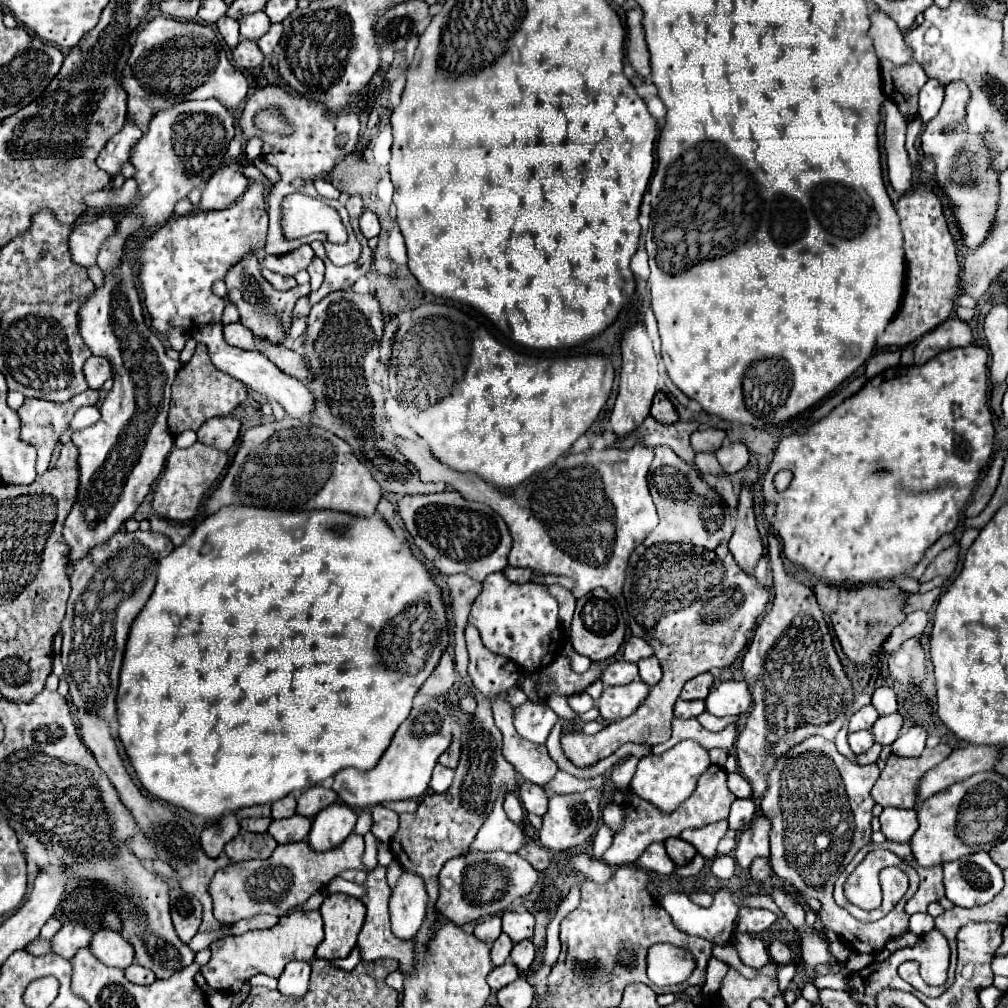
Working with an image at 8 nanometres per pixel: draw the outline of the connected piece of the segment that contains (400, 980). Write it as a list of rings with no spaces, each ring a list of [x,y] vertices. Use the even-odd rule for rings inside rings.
[[[400,969],[394,971],[394,973],[390,973],[390,975],[386,977],[386,985],[392,987],[394,991],[398,991],[398,993],[404,991],[404,981],[406,981],[406,975],[404,975]]]

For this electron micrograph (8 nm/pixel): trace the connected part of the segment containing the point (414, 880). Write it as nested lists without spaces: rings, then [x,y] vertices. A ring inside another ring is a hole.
[[[404,871],[390,897],[390,923],[398,939],[412,939],[424,921],[428,893],[422,877]]]

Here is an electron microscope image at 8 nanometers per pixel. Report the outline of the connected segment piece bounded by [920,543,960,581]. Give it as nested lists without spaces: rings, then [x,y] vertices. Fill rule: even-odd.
[[[954,543],[950,549],[942,551],[926,569],[924,577],[920,581],[930,581],[934,579],[936,575],[952,575],[956,565],[958,565],[958,551],[960,551],[960,545]]]

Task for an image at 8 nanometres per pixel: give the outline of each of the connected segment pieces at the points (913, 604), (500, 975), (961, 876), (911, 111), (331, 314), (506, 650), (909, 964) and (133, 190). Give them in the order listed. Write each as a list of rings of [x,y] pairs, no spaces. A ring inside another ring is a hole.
[[[936,587],[936,589],[932,589],[932,591],[926,591],[926,593],[914,593],[914,595],[910,595],[908,601],[906,601],[904,613],[908,615],[908,613],[918,611],[918,609],[928,611],[928,609],[934,605],[934,601],[938,599],[938,595],[940,595],[940,587]]]
[[[508,959],[504,965],[500,965],[500,967],[494,967],[494,969],[492,969],[492,973],[488,975],[488,985],[490,985],[494,991],[498,991],[498,989],[502,989],[504,985],[508,985],[508,983],[516,981],[516,979],[518,979],[518,975],[520,975],[518,967]]]
[[[986,851],[950,861],[944,865],[946,897],[958,907],[984,905],[994,899],[1002,887],[1002,869],[990,861]]]
[[[882,61],[882,79],[886,97],[898,105],[900,113],[908,121],[914,119],[918,115],[918,91],[928,81],[922,67],[916,61],[900,67]]]
[[[352,289],[334,291],[310,309],[308,331],[306,331],[306,347],[308,347],[306,359],[308,359],[310,373],[314,377],[308,383],[308,387],[316,395],[316,409],[310,417],[310,421],[314,425],[338,435],[340,439],[344,439],[352,447],[352,451],[360,459],[360,463],[364,463],[368,467],[368,471],[372,473],[372,477],[380,483],[382,491],[396,493],[396,495],[406,495],[406,493],[426,495],[426,493],[444,491],[444,487],[446,487],[444,483],[420,483],[414,465],[408,463],[406,457],[400,455],[392,443],[382,441],[380,425],[386,419],[386,415],[384,415],[384,397],[382,397],[382,389],[372,381],[374,367],[380,361],[382,329],[384,329],[384,321],[382,321],[378,301],[372,295],[354,293]]]
[[[502,573],[486,577],[482,591],[472,605],[470,623],[480,631],[480,637],[490,651],[516,661],[528,673],[536,673],[550,665],[564,645],[564,631],[558,621],[558,603],[550,597],[548,587],[532,583],[516,585]]]
[[[906,961],[906,963],[902,963],[900,969],[898,969],[898,973],[900,973],[902,979],[906,979],[912,987],[916,987],[920,993],[924,993],[924,995],[928,995],[928,997],[940,997],[940,995],[946,991],[944,987],[930,987],[930,985],[926,985],[924,979],[920,977],[918,963],[916,963],[916,961]]]
[[[127,178],[120,189],[104,189],[104,191],[86,195],[86,205],[88,207],[104,207],[104,205],[128,207],[136,201],[136,197],[138,197],[138,185],[134,178]]]

